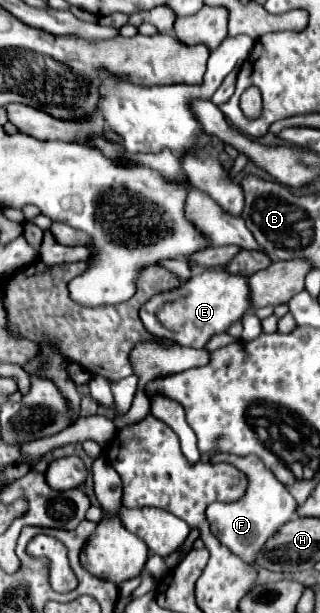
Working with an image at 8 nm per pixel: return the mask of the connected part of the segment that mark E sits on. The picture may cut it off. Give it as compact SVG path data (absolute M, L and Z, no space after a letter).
M204 271L198 275L194 273L188 281L180 283L178 289L152 297L140 309L140 319L152 335L174 339L184 347L202 349L214 335L226 333L236 321L240 321L248 309L248 277L230 275L228 271Z

